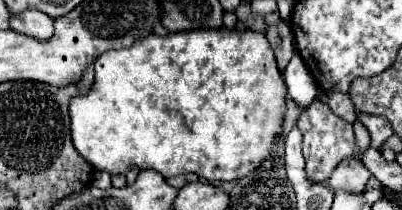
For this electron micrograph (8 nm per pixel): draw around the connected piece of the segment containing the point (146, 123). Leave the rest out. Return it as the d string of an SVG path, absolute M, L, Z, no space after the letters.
M213 28L213 30L185 30L185 32L169 32L165 36L155 36L149 34L143 40L137 40L131 48L119 48L115 52L103 52L95 60L95 84L93 90L77 96L71 100L71 136L75 142L77 152L93 164L97 170L105 170L109 174L119 174L111 176L111 182L115 188L125 186L125 172L129 170L131 164L137 164L141 170L153 168L161 172L165 178L175 176L181 172L195 172L197 176L209 180L209 182L221 182L221 180L237 180L243 176L249 176L255 172L261 162L265 162L275 150L277 150L277 140L283 132L283 120L285 120L285 100L287 100L287 86L283 82L283 76L277 68L273 50L265 38L263 32L255 30L237 30L237 28Z

